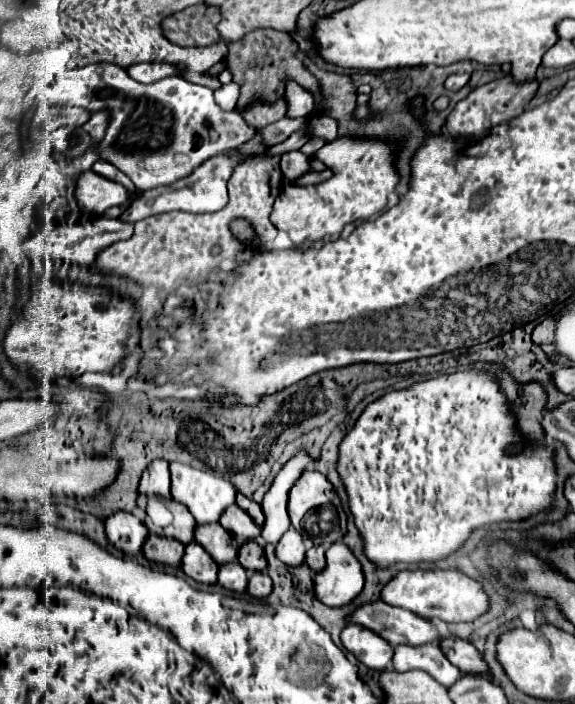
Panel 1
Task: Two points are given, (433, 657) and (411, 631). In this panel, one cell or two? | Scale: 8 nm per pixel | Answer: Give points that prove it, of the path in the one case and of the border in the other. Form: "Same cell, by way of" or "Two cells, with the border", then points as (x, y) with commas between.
Two cells, with the border (395, 648), (399, 647), (400, 645), (409, 645), (412, 647), (424, 646), (425, 644), (439, 645)

